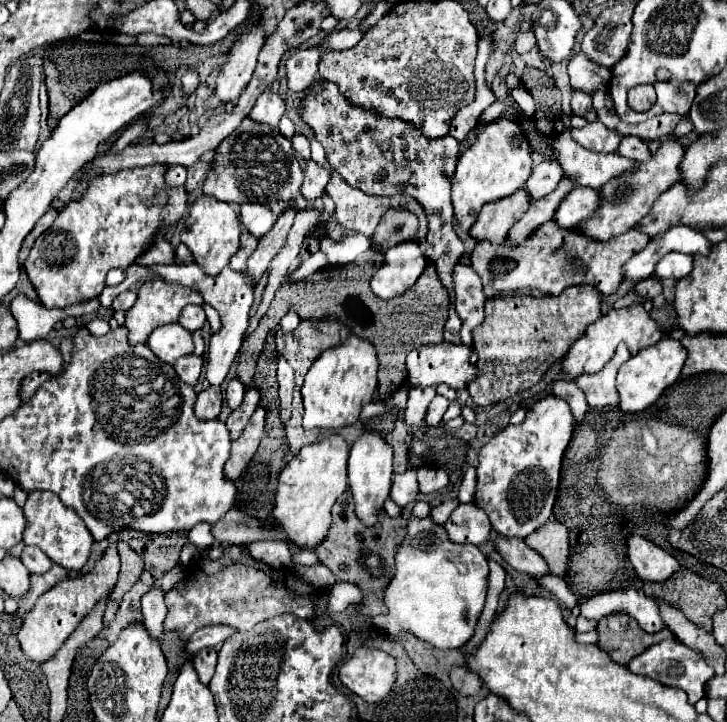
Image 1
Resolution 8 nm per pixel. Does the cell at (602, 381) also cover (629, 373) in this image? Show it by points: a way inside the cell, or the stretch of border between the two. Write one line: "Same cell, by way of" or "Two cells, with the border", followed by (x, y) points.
Two cells, with the border (619, 407), (620, 394), (616, 389), (617, 374), (620, 370), (620, 367), (624, 363), (627, 363), (628, 359), (630, 359), (631, 356)

